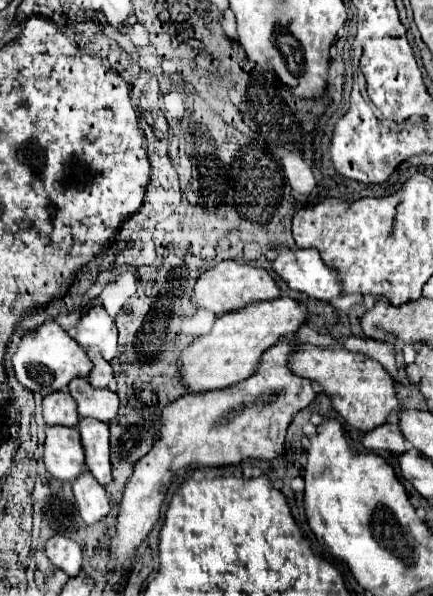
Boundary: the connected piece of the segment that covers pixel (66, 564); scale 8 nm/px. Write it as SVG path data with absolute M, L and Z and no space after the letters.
M54 535L46 543L46 555L58 569L68 573L70 577L76 577L80 573L82 549L76 541L72 541L64 535Z

